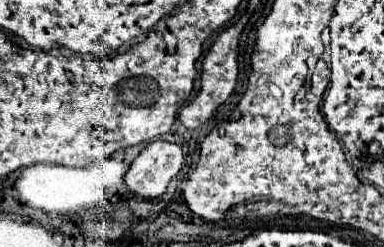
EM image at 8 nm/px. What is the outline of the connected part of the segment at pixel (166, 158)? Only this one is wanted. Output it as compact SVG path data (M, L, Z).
M154 140L130 164L124 176L126 188L140 198L158 198L180 172L182 162L184 154L178 144Z

